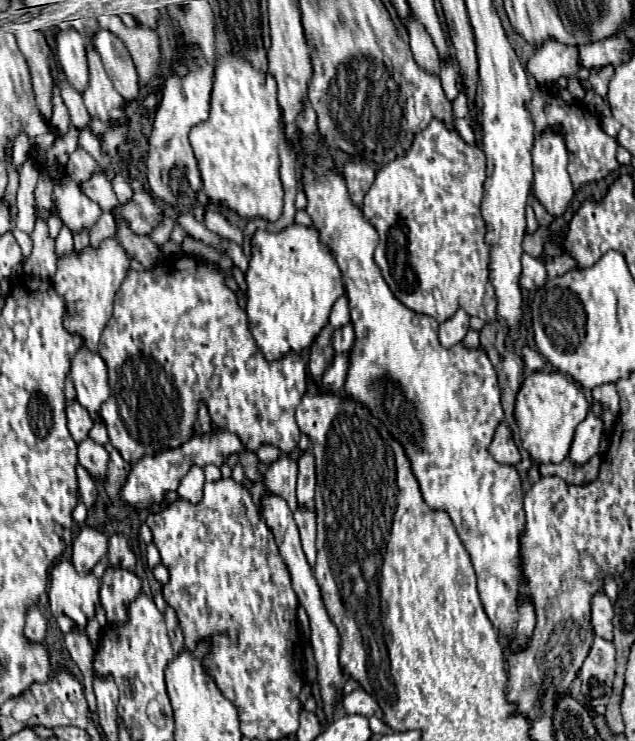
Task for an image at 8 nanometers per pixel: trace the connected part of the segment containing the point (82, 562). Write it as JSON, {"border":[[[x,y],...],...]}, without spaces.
{"border":[[[83,526],[77,538],[73,540],[71,562],[75,570],[79,570],[79,574],[89,574],[105,554],[107,554],[107,538],[101,532]]]}

